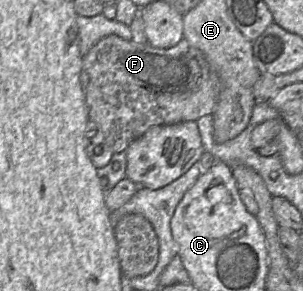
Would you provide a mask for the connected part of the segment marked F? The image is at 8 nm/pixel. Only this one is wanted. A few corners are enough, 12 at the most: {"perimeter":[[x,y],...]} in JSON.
{"perimeter":[[111,34],[83,57],[114,153],[212,114],[220,80],[184,37]]}

